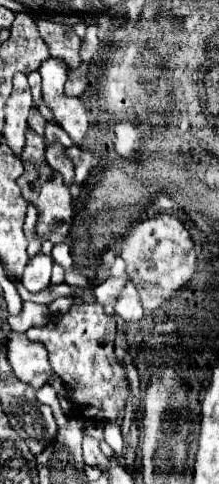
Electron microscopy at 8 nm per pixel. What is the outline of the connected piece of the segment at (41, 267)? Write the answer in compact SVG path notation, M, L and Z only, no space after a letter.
M36 254L36 256L28 262L28 266L26 266L26 270L24 270L20 282L22 282L30 292L42 292L42 290L46 290L46 288L50 286L52 264L54 264L54 260L52 260L50 256Z

